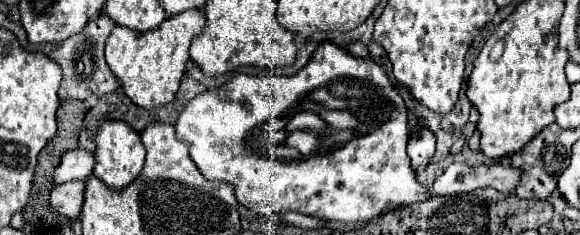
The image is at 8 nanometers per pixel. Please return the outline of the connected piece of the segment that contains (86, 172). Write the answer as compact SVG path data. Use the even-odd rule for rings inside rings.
M76 148L70 150L68 154L62 156L62 162L56 166L54 170L54 182L62 184L68 180L84 180L88 176L92 176L92 168L96 164L96 158L92 152Z

